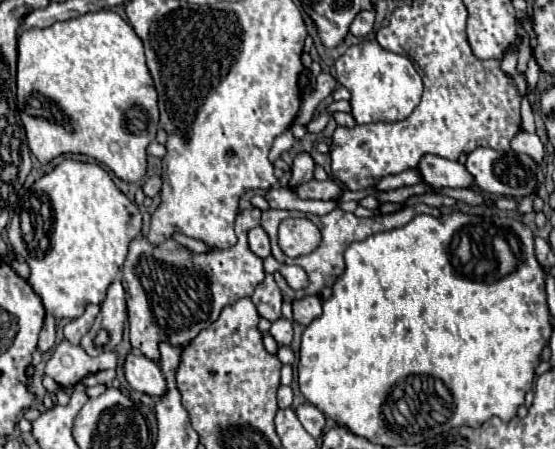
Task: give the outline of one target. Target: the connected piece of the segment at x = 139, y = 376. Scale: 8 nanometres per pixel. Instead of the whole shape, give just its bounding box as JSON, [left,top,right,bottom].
[124,353,166,397]

